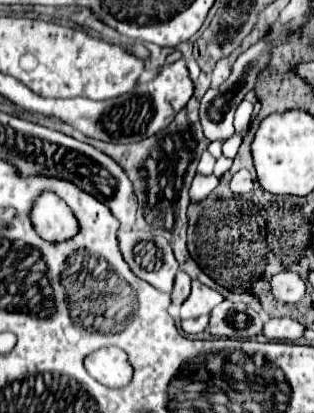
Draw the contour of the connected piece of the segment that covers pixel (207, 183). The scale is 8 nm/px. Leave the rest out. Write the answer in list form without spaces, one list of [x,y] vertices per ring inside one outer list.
[[[197,174],[197,176],[193,178],[191,190],[189,190],[191,202],[201,202],[203,198],[207,198],[217,184],[219,184],[217,176],[201,176],[201,174]]]

